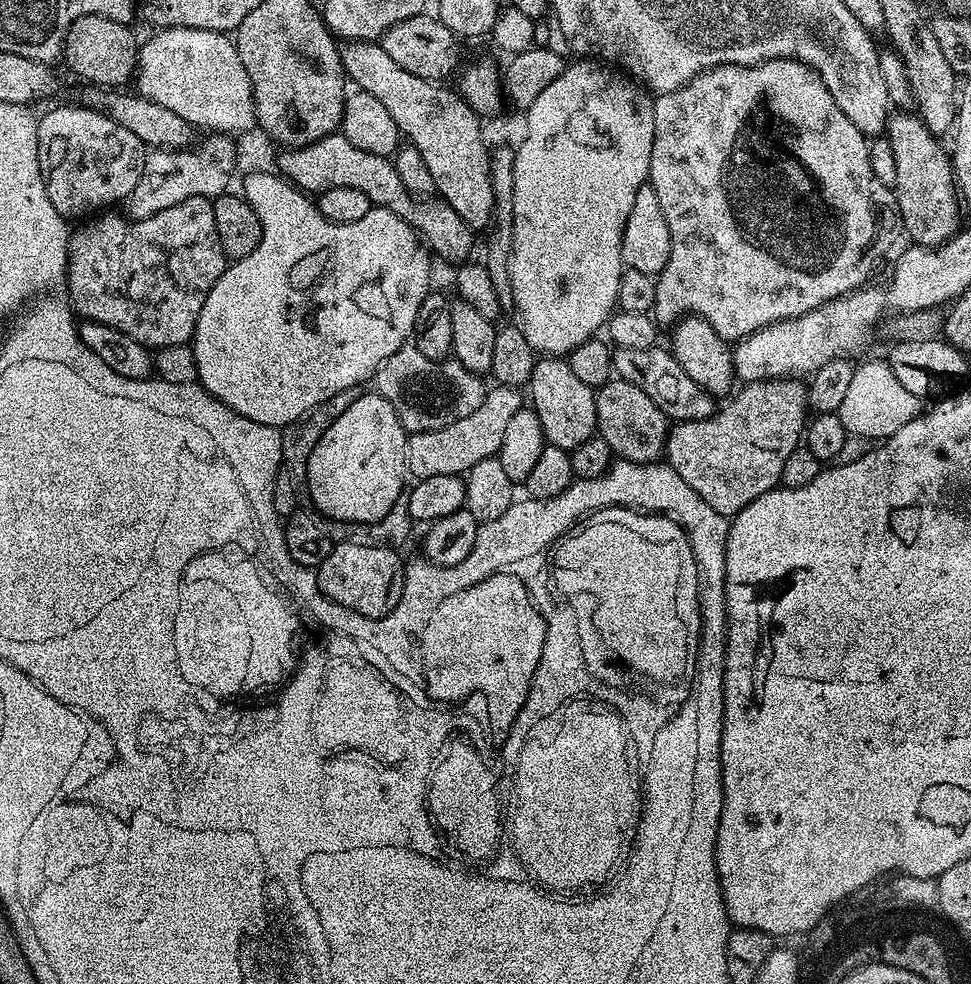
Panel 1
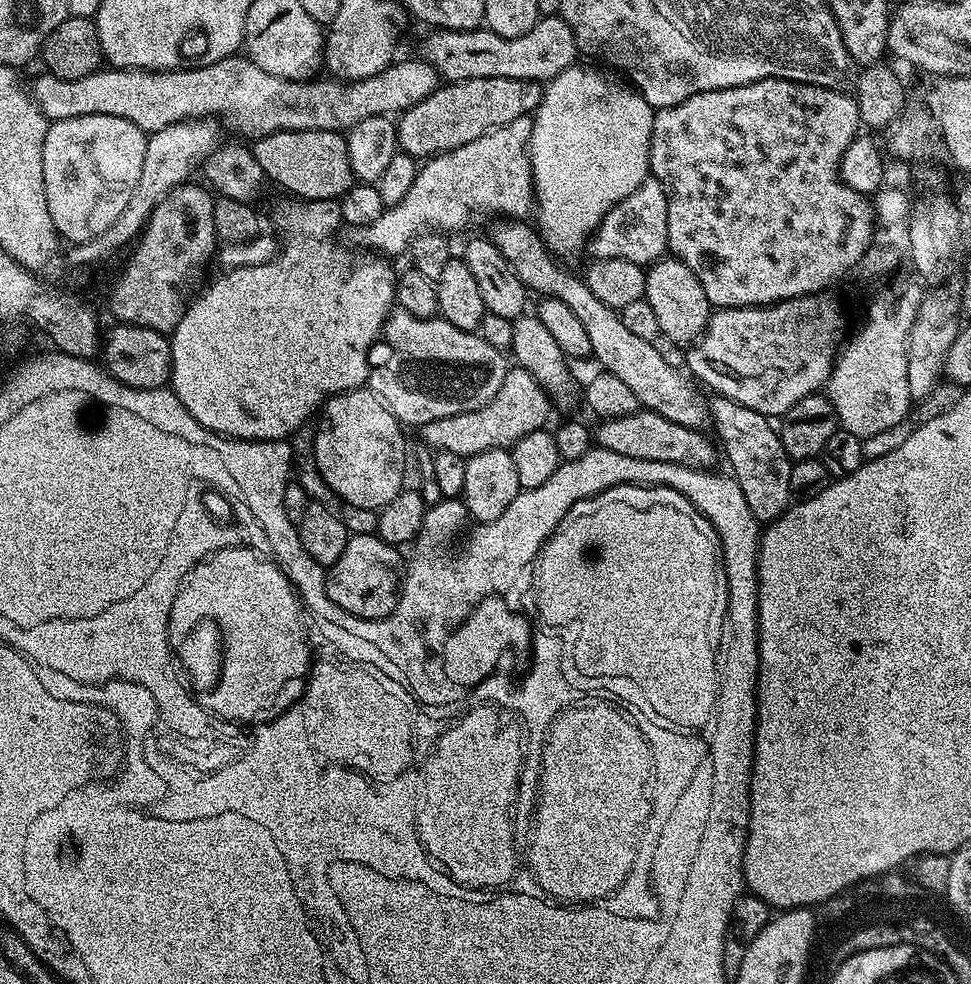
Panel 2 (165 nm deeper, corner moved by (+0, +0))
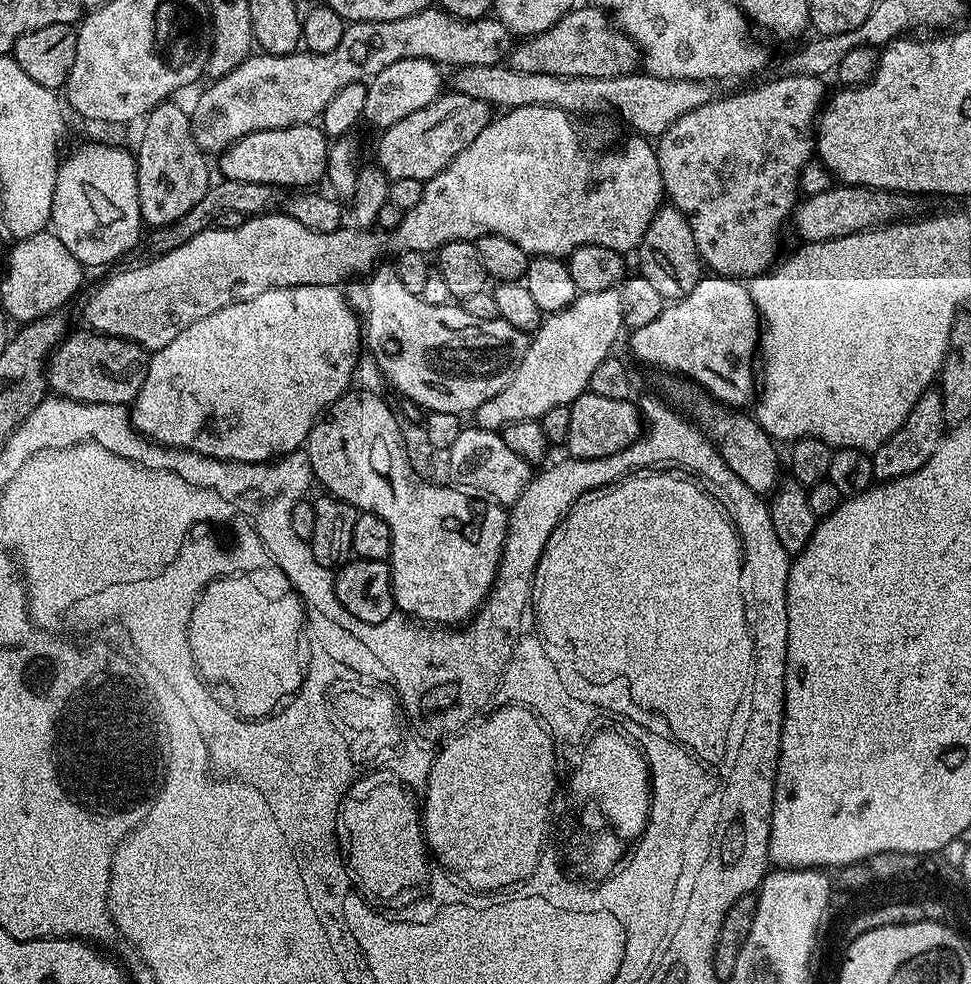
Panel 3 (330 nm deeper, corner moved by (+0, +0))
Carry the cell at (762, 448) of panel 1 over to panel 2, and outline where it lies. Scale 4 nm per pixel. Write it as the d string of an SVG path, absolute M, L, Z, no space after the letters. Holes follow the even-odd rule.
M637 410L622 418L600 420L597 425L594 428L595 443L626 458L638 458L646 462L670 462L687 468L708 470L715 465L712 463L716 460L716 452L718 456L717 445L711 439L708 441L703 431L678 426L678 422L670 422L670 418L662 418L662 414L657 412Z

